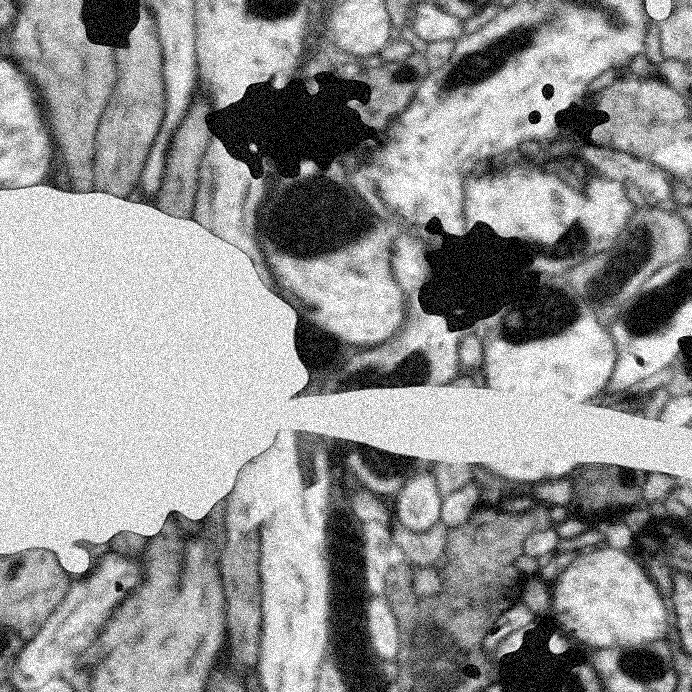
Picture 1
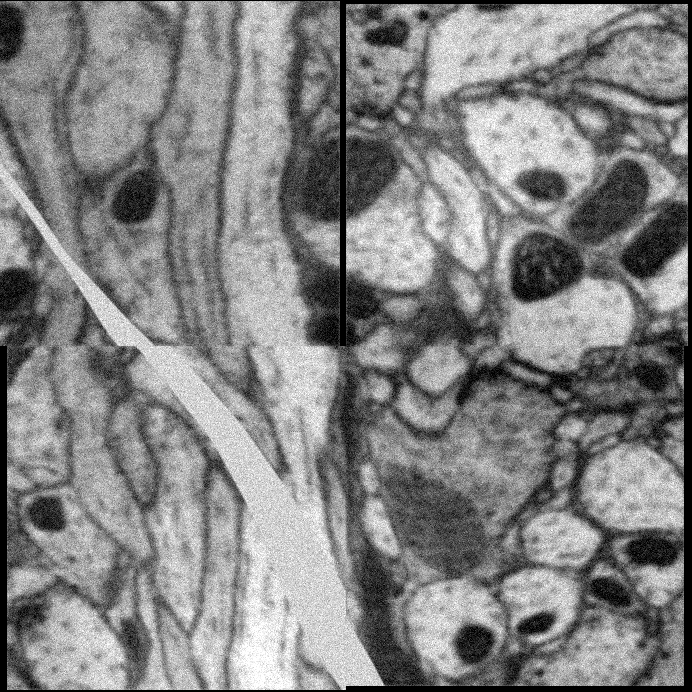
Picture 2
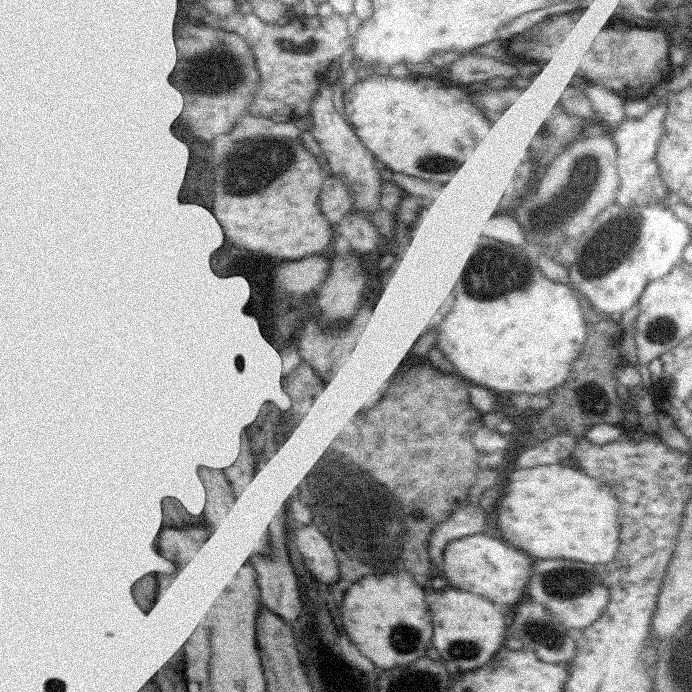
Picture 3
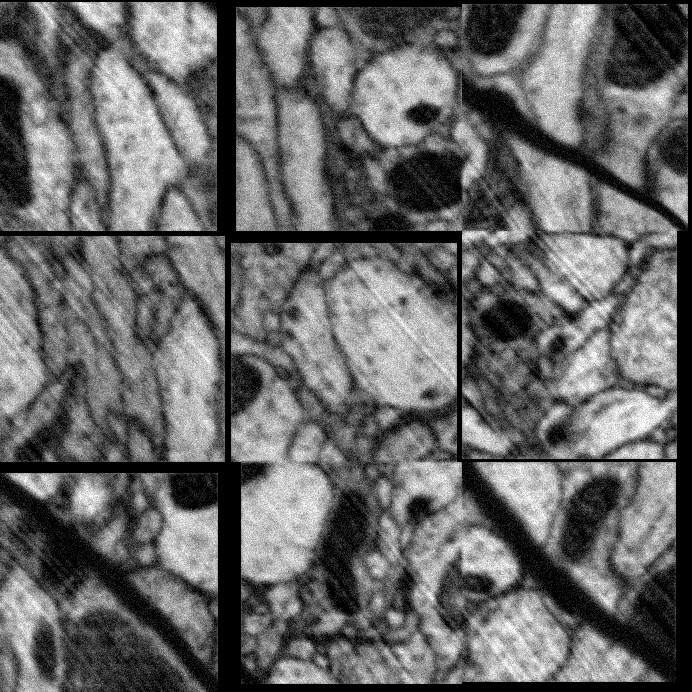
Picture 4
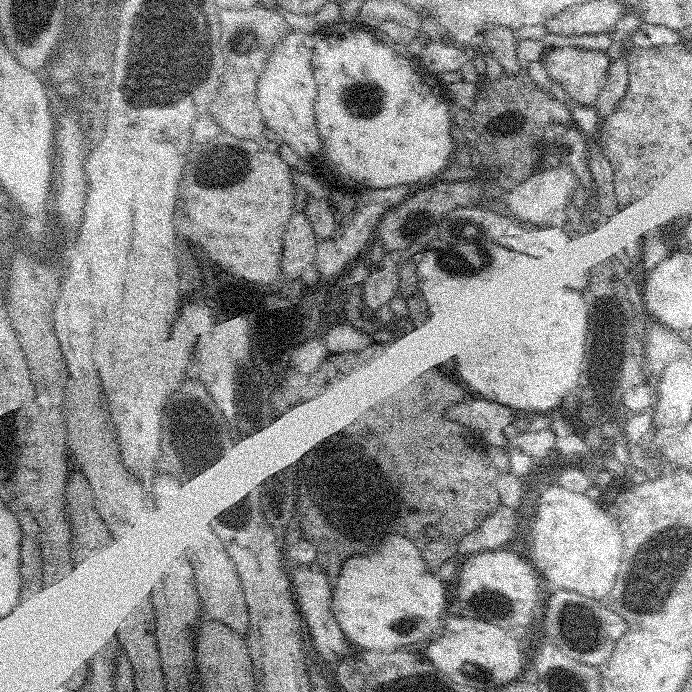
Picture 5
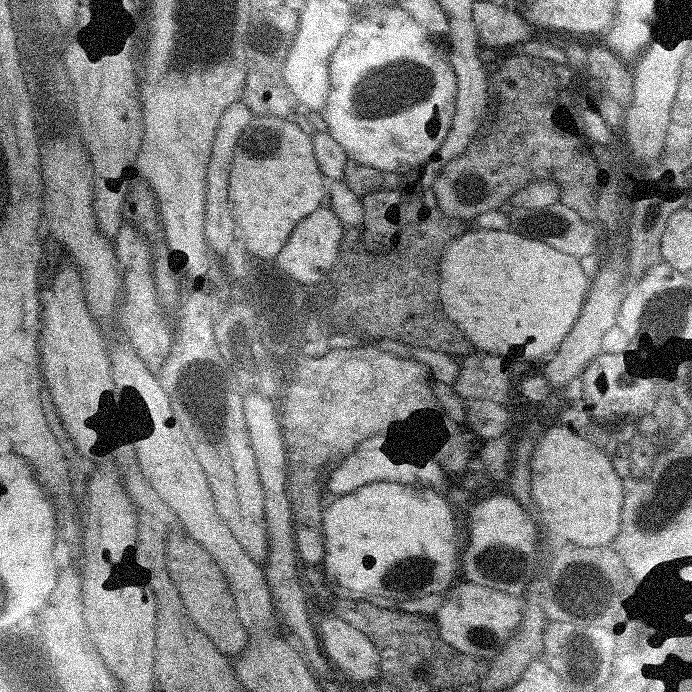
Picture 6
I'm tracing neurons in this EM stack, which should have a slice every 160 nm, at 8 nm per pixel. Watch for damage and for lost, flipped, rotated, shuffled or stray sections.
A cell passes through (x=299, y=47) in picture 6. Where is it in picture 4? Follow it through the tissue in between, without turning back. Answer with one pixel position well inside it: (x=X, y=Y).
(x=305, y=320)

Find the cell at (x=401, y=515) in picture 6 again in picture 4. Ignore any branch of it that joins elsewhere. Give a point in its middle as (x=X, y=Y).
(x=403, y=97)

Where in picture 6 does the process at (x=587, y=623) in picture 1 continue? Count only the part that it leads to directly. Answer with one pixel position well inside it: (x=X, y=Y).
(x=580, y=495)

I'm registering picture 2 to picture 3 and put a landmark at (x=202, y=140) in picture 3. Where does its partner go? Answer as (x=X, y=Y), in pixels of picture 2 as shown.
(x=285, y=138)

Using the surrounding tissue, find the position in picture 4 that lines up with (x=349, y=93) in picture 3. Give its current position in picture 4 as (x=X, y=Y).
(x=341, y=305)

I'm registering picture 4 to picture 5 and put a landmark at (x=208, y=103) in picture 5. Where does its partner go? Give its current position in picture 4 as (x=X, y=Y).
(x=681, y=82)

